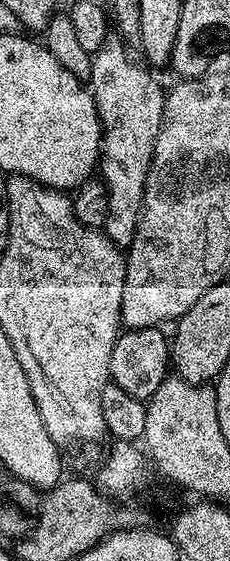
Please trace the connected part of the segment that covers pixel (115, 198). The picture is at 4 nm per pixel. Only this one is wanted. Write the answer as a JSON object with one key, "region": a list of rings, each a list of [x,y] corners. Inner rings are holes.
{"region":[[[108,38],[101,46],[101,50],[92,55],[89,77],[89,91],[92,98],[95,99],[99,121],[103,127],[101,179],[106,182],[107,193],[109,194],[109,214],[105,218],[102,231],[120,250],[130,248],[135,237],[135,228],[139,224],[139,215],[143,212],[145,182],[153,162],[153,154],[157,146],[157,134],[161,130],[163,101],[165,99],[165,88],[162,88],[151,77],[153,75],[152,69],[144,66],[138,59],[135,61],[127,53],[126,47],[128,48],[128,45],[122,39]]]}

